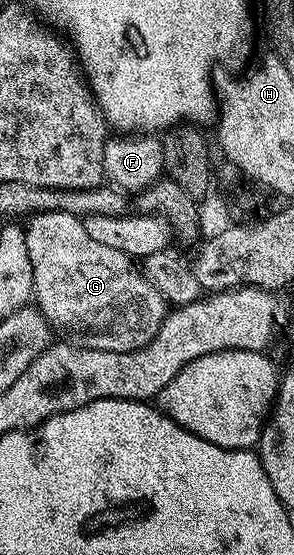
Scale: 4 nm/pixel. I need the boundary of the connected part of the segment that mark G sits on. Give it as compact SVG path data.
M38 213L29 215L26 222L24 237L34 270L34 304L43 313L53 333L60 335L61 332L64 335L61 337L69 344L115 352L138 350L158 334L170 308L162 294L150 286L133 257L122 254L122 250L94 242L94 238L86 234L83 219L74 214Z

